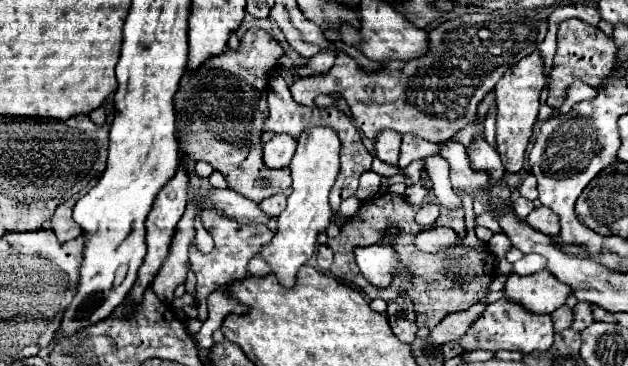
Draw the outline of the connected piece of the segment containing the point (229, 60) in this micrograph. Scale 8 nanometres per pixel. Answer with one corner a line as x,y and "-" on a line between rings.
250,28
246,30
244,40
240,40
240,46
236,50
226,48
220,56
208,60
208,64
202,64
198,72
192,72
192,76
182,76
180,88
174,96
180,156
186,160
204,160
212,164
218,172
224,174
228,188
254,202
260,202
290,188
290,168
268,168
262,160
262,126
268,118
268,76
278,64
280,56
280,42
276,42
266,30

